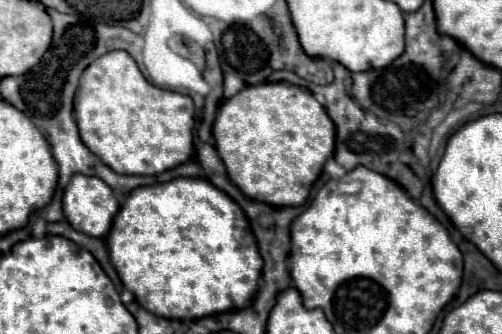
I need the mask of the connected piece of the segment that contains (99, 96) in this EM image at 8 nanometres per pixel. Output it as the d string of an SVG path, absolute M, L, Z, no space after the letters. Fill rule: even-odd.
M125 51L105 53L85 69L75 97L75 119L83 143L113 171L157 175L191 159L193 101L189 95L159 89L143 77Z

